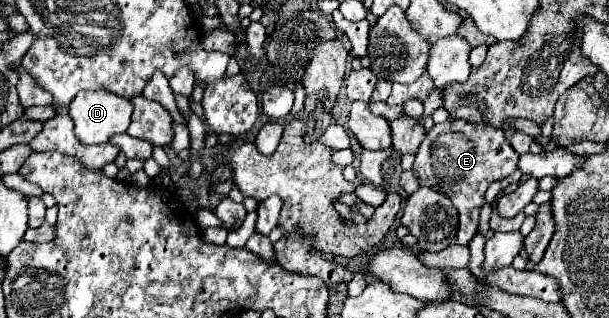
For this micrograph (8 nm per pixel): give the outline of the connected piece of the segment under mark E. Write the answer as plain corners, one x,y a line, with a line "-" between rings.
449,118
443,124
435,124
421,142
413,172
419,178
421,186
439,188
445,196
451,198
453,206
459,210
459,232
457,244
469,244
477,234
479,210
485,204
485,190
491,182
501,180
517,170
519,154
511,148
505,134
499,128
489,124
471,124
467,120

